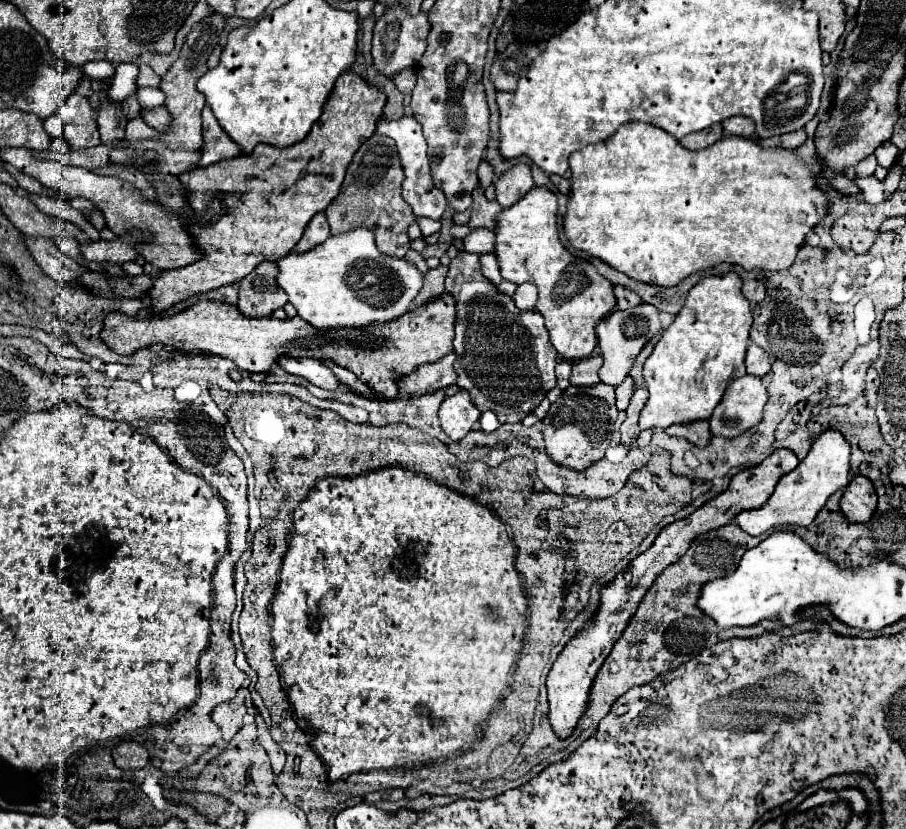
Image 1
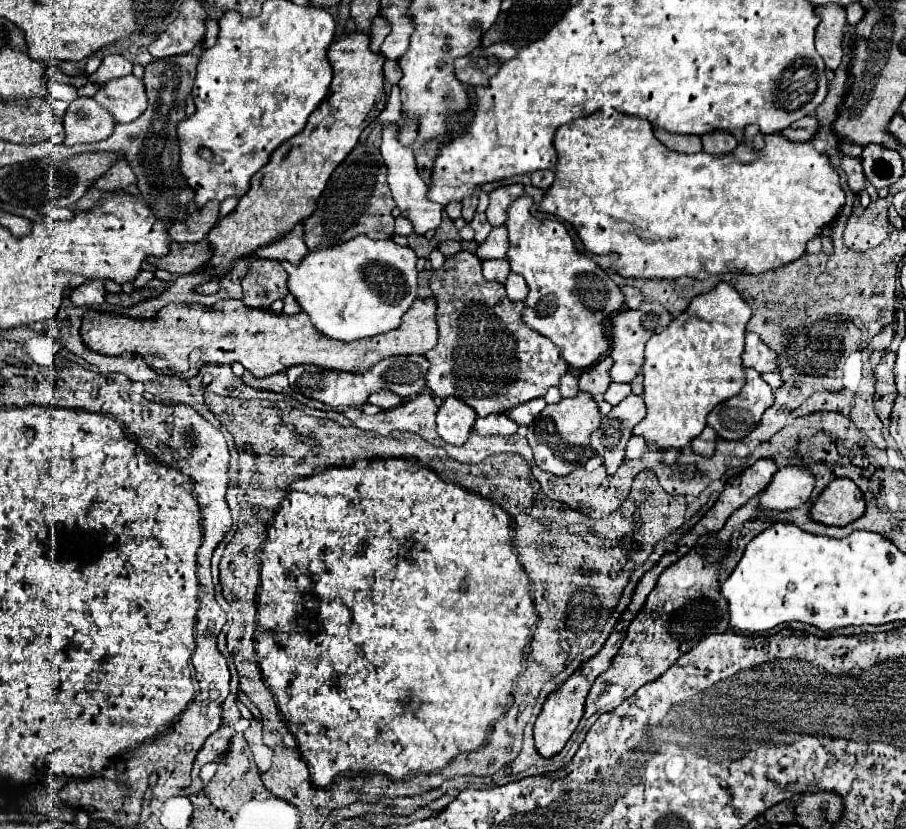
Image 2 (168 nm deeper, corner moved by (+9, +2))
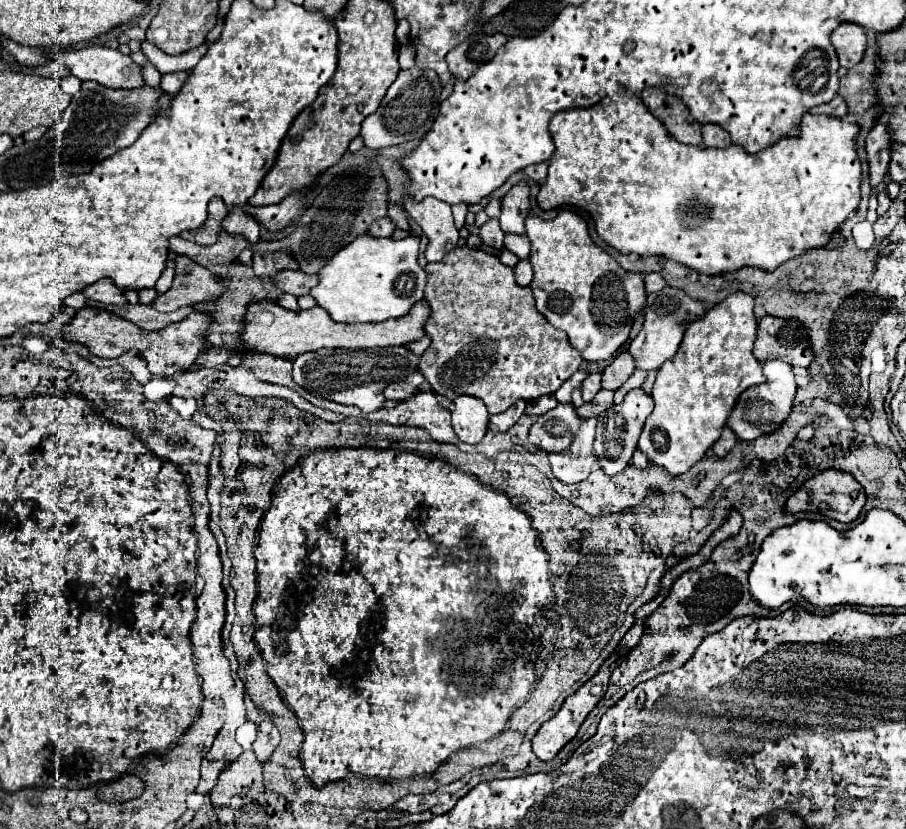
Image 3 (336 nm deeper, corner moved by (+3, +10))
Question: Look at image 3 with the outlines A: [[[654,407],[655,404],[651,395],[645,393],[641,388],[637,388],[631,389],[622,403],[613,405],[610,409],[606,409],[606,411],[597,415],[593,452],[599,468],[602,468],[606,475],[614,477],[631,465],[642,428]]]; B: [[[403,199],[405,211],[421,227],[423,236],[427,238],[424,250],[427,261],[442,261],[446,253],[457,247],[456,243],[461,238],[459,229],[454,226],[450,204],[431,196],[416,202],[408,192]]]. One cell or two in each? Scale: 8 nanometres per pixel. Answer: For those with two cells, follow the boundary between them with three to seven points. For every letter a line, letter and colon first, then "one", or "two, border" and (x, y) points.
A: one
B: one

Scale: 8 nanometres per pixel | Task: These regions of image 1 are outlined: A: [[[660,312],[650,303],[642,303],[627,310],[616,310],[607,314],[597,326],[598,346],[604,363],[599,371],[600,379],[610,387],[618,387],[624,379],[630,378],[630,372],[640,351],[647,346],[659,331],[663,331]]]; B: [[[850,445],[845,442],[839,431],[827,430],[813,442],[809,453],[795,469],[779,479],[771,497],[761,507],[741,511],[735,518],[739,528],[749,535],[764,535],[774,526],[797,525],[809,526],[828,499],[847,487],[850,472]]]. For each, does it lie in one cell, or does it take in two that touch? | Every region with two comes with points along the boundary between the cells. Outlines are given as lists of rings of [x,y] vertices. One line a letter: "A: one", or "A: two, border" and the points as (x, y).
A: one
B: one

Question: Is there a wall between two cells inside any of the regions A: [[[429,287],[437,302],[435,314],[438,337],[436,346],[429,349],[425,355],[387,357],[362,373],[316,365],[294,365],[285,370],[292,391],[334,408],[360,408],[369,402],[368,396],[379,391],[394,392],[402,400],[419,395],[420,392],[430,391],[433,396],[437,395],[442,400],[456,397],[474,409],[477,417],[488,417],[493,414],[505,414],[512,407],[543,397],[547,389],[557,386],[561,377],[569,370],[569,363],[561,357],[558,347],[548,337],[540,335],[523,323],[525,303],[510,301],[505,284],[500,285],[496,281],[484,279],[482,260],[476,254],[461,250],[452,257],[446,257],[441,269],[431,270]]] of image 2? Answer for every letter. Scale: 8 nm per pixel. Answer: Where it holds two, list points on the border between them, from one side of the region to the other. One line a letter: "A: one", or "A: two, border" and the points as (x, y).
A: two, border (425, 355), (428, 362), (425, 378), (427, 390)

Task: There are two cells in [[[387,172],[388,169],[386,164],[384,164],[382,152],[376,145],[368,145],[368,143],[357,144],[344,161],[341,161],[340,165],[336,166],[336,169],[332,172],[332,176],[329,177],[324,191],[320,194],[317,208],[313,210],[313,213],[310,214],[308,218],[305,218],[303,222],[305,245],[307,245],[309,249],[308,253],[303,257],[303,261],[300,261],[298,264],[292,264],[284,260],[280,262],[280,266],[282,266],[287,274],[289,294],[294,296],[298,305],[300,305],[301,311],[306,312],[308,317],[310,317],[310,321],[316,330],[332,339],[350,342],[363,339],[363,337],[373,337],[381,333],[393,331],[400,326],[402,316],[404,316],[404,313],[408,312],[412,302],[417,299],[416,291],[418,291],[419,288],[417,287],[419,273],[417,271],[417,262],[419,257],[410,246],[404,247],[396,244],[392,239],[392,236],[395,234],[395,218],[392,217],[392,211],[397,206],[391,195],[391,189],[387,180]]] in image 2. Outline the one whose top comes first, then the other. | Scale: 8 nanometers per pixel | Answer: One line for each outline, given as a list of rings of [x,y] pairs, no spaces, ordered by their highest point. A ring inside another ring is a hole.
[[[357,144],[344,161],[336,166],[320,194],[317,208],[303,222],[308,249],[340,244],[360,235],[374,240],[392,239],[395,234],[392,211],[397,206],[391,195],[387,172],[382,152],[376,145]]]
[[[360,235],[340,244],[311,249],[298,264],[282,260],[280,266],[287,274],[289,294],[310,317],[316,330],[332,339],[350,342],[388,333],[400,326],[402,316],[417,299],[418,258],[410,246],[396,244],[393,239],[374,240]]]

